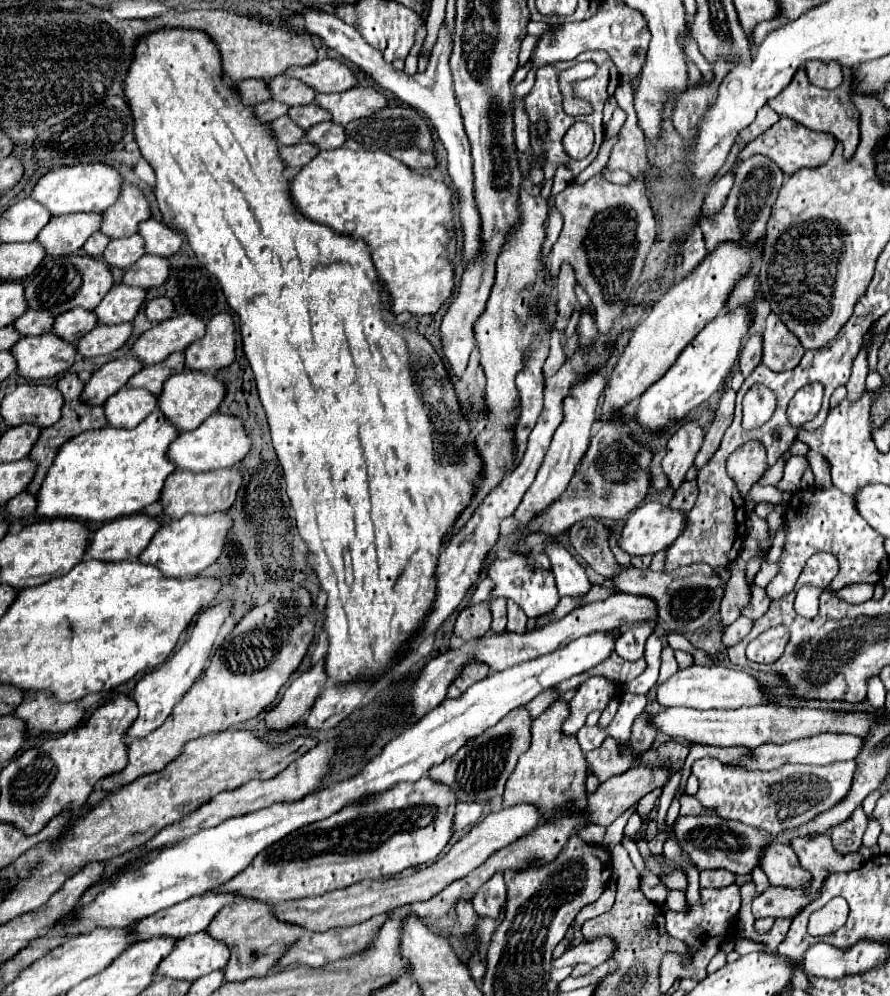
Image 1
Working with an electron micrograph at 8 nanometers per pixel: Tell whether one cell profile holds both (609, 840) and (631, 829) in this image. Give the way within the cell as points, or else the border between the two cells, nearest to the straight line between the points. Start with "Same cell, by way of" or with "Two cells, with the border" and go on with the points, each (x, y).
Two cells, with the border (624, 835), (624, 827), (626, 826), (626, 823), (628, 822), (630, 815), (632, 815), (632, 813), (637, 810)

